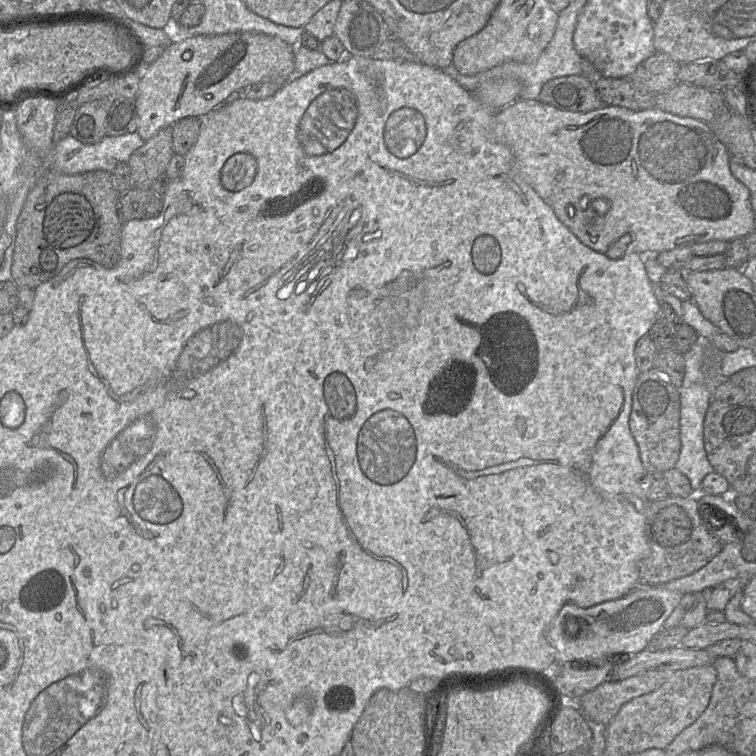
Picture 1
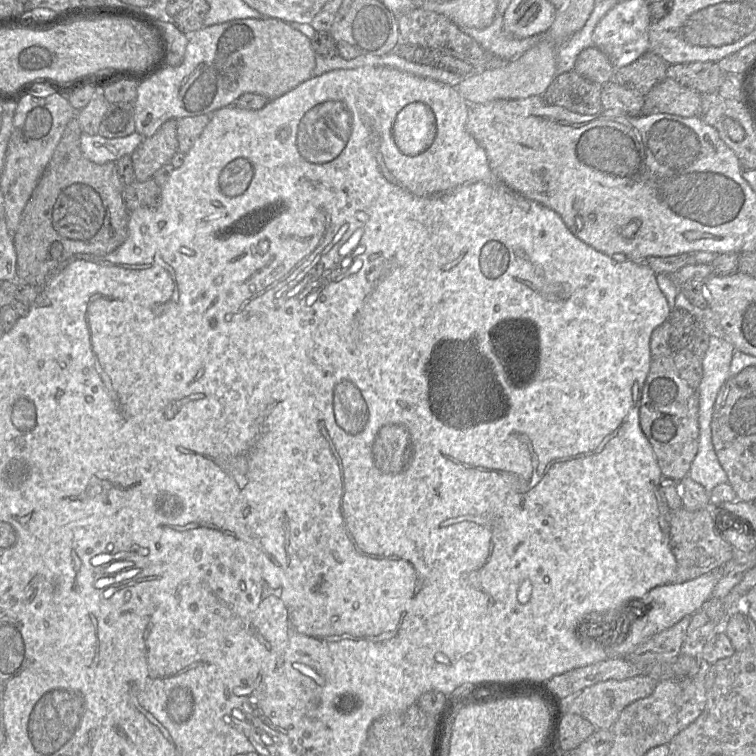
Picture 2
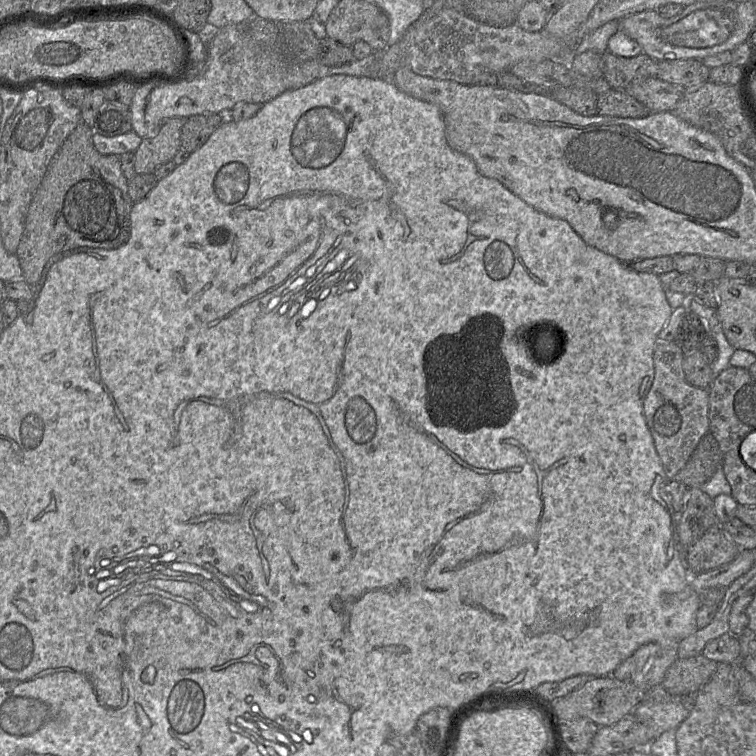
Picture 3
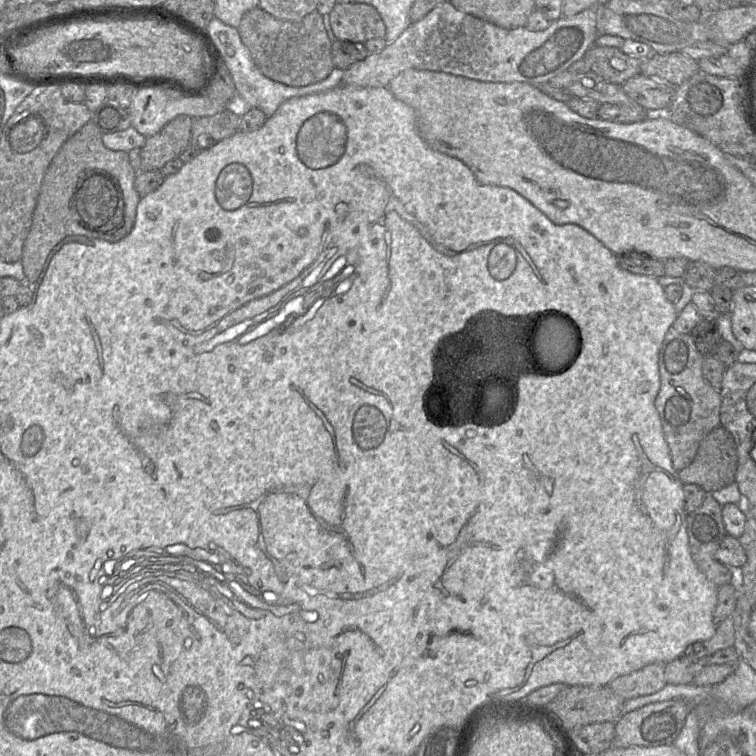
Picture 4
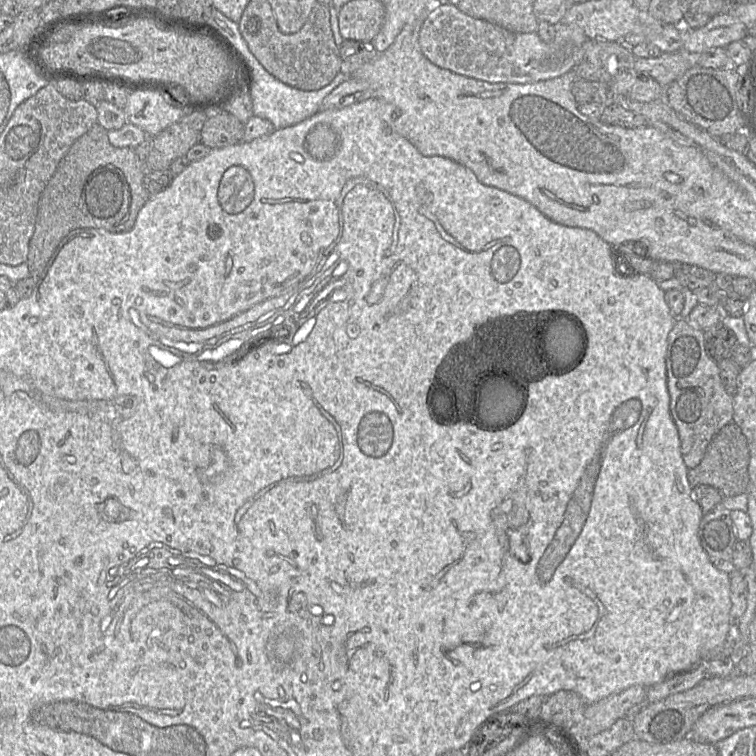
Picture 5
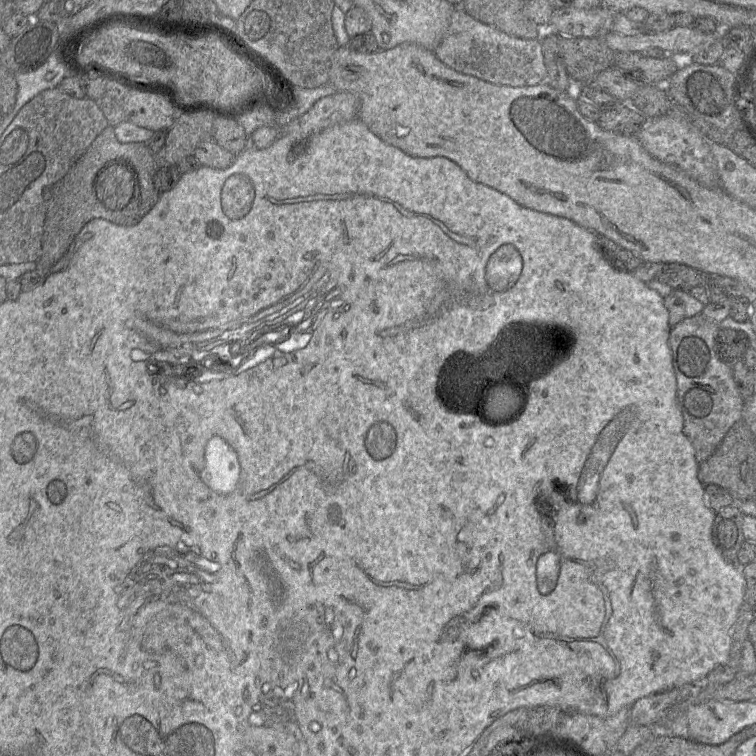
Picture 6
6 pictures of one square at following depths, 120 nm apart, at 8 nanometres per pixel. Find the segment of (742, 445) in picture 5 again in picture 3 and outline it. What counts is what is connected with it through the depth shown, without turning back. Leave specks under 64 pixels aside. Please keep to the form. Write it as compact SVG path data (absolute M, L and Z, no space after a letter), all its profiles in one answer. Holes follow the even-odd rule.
M707 433L699 442L687 464L674 477L688 488L700 488L722 464L722 452L717 440Z

